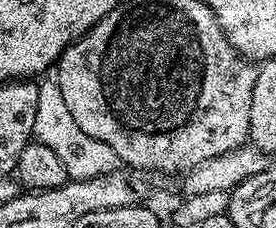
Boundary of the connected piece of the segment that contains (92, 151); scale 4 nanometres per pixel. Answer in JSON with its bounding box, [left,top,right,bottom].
[33,78,120,180]

